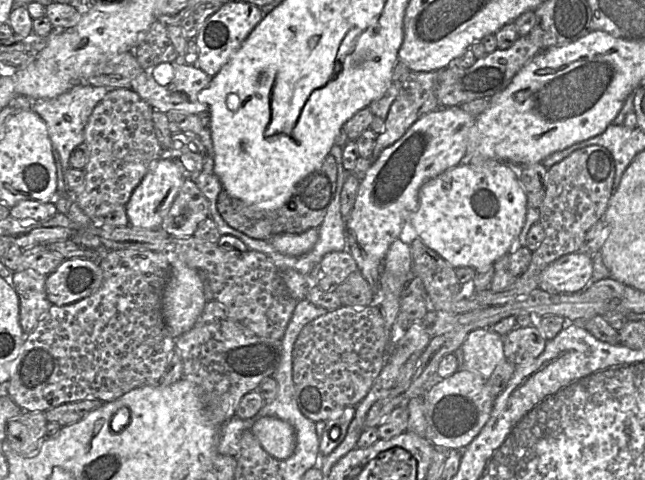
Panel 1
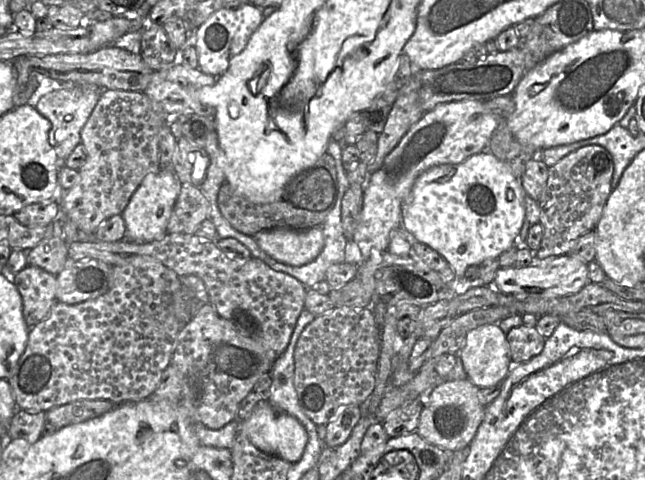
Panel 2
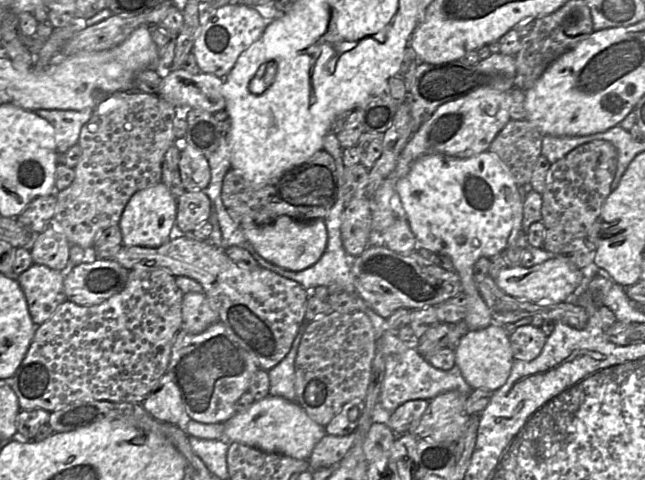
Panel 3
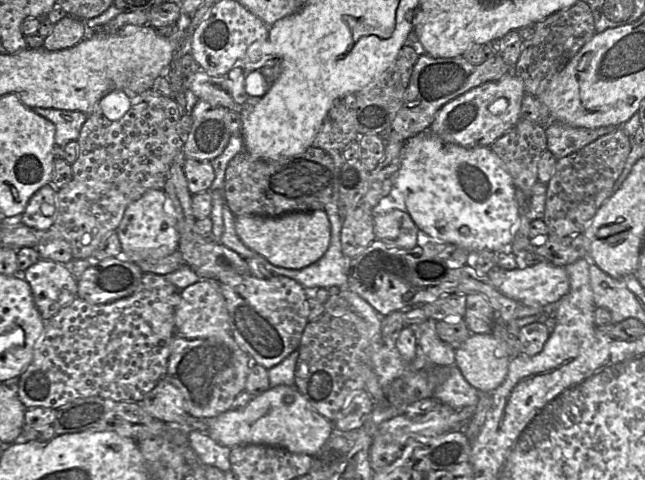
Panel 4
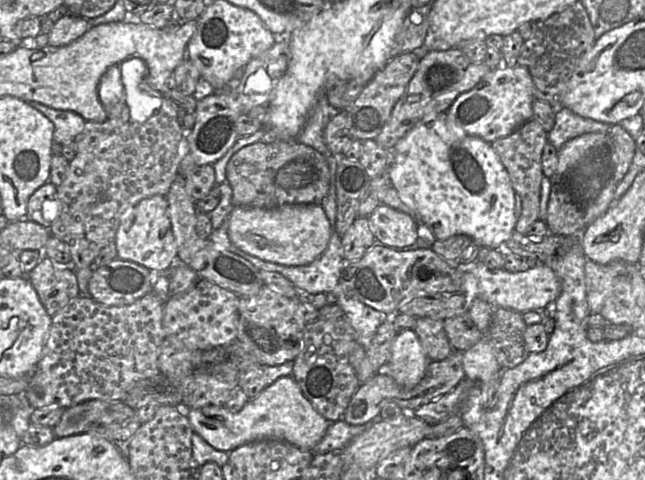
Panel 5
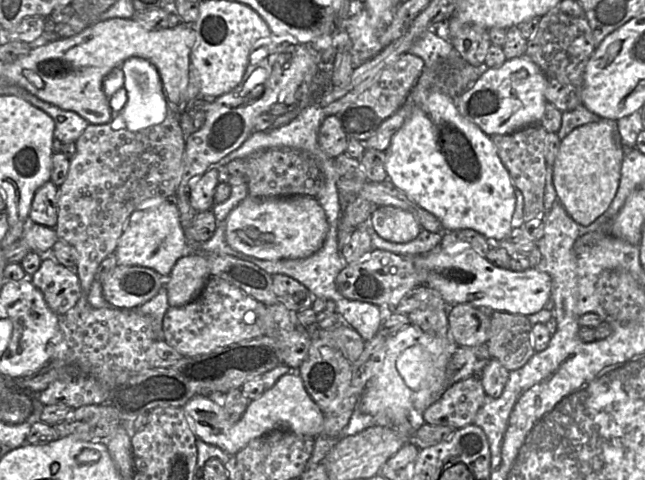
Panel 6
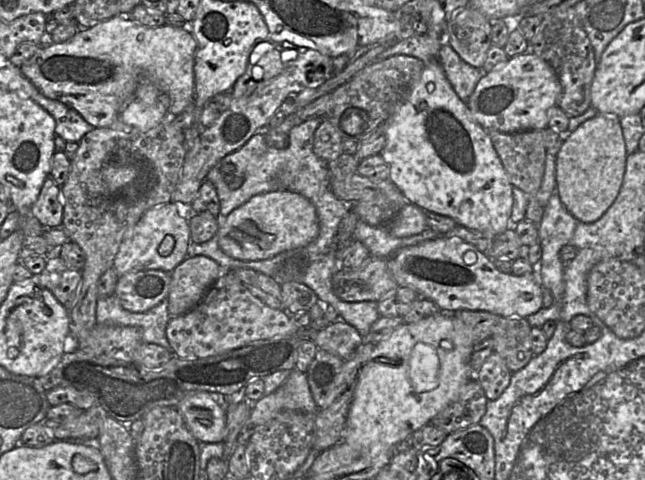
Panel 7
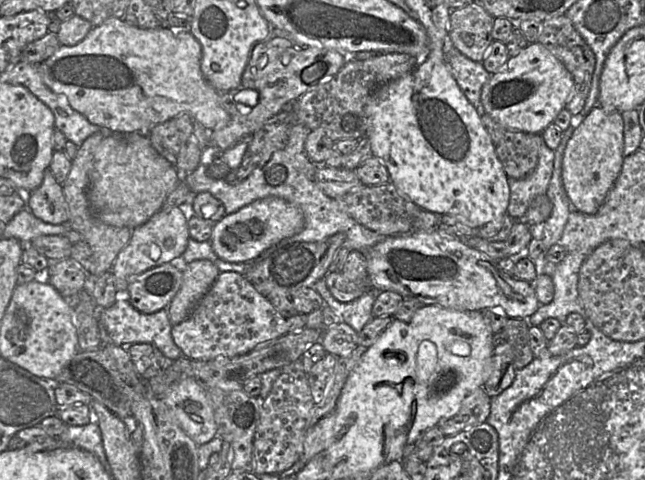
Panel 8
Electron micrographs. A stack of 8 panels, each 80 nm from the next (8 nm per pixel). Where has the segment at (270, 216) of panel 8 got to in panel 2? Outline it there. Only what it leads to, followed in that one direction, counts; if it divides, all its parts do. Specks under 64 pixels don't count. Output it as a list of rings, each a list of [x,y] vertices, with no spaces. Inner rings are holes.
[[[322,226],[307,230],[278,227],[253,235],[259,247],[275,260],[291,266],[313,261],[324,245]]]

